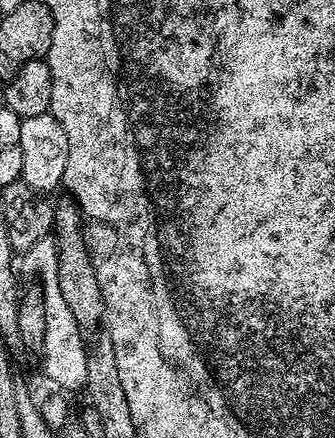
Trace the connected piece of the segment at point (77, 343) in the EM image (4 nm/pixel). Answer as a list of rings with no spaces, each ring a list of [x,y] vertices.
[[[48,235],[31,246],[31,250],[22,253],[19,260],[20,271],[24,274],[37,276],[40,287],[44,294],[44,310],[46,311],[46,337],[44,339],[44,350],[41,353],[43,368],[46,376],[58,389],[82,391],[87,378],[87,360],[85,343],[79,326],[75,321],[68,303],[63,297],[63,292],[58,284],[58,246],[56,237]]]

